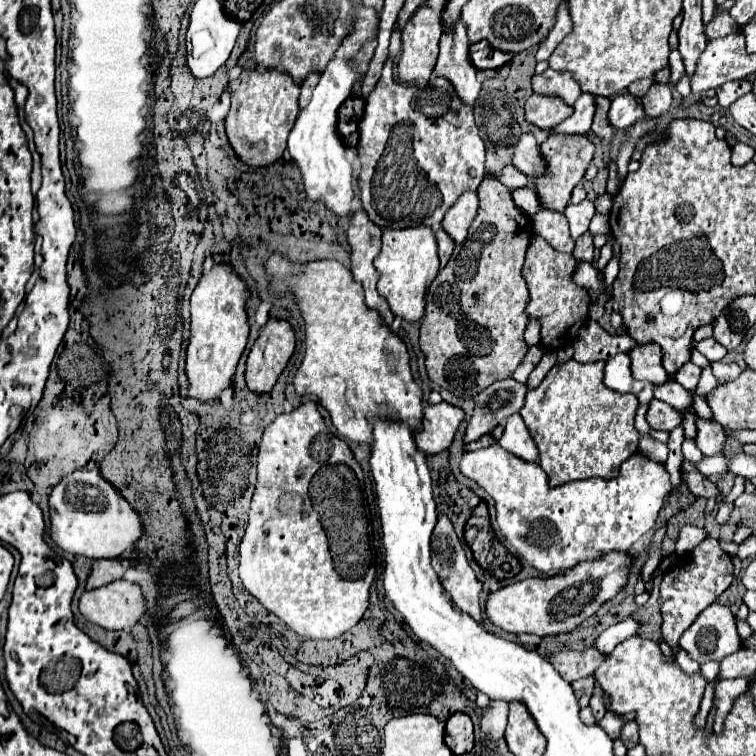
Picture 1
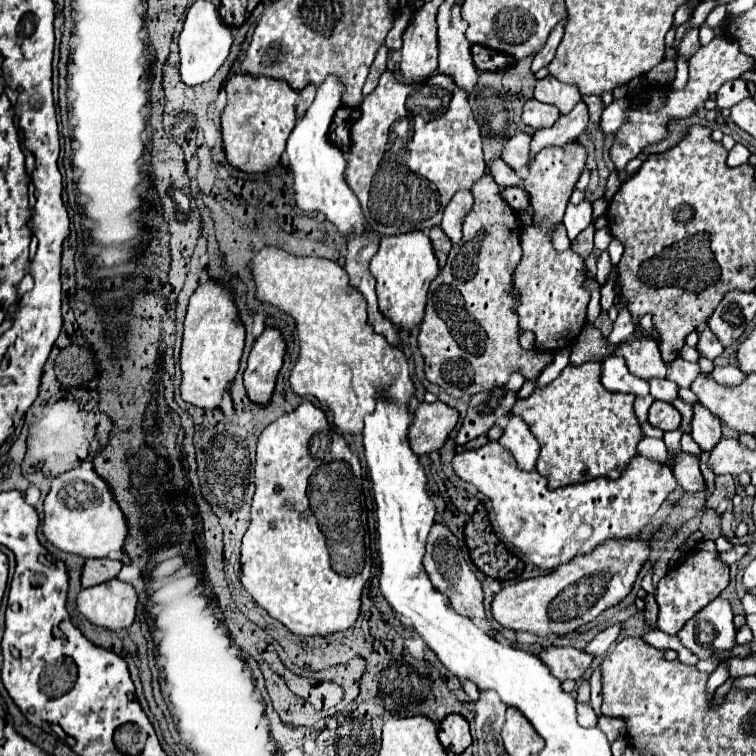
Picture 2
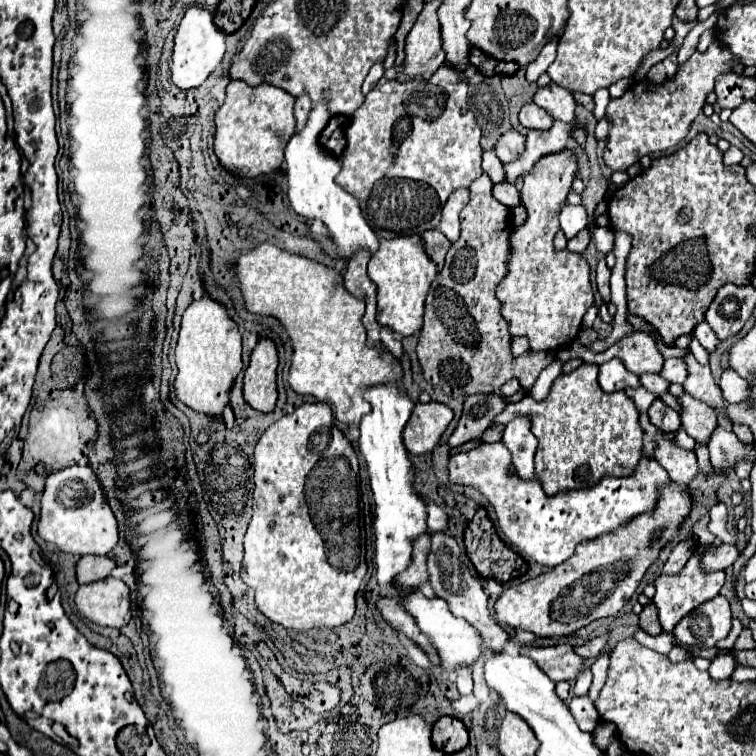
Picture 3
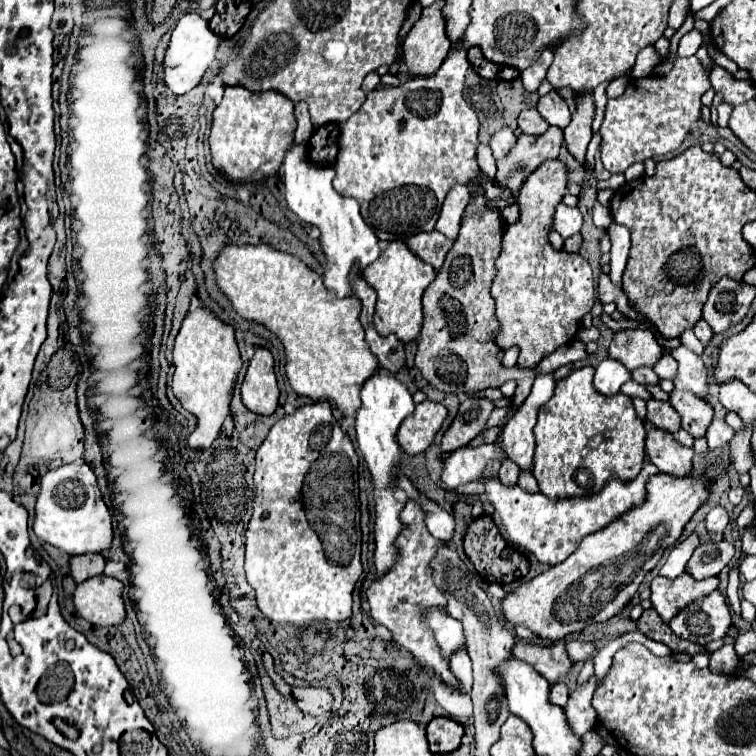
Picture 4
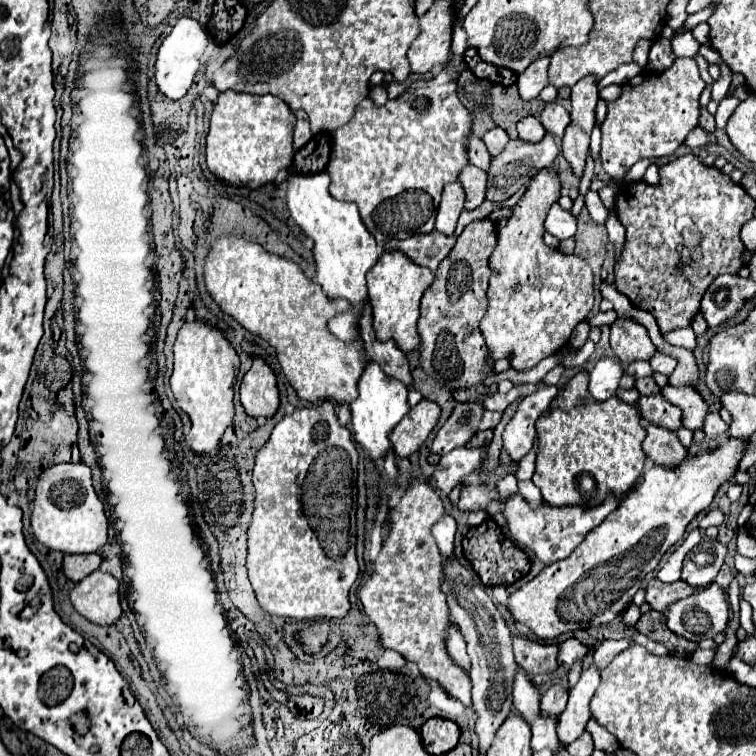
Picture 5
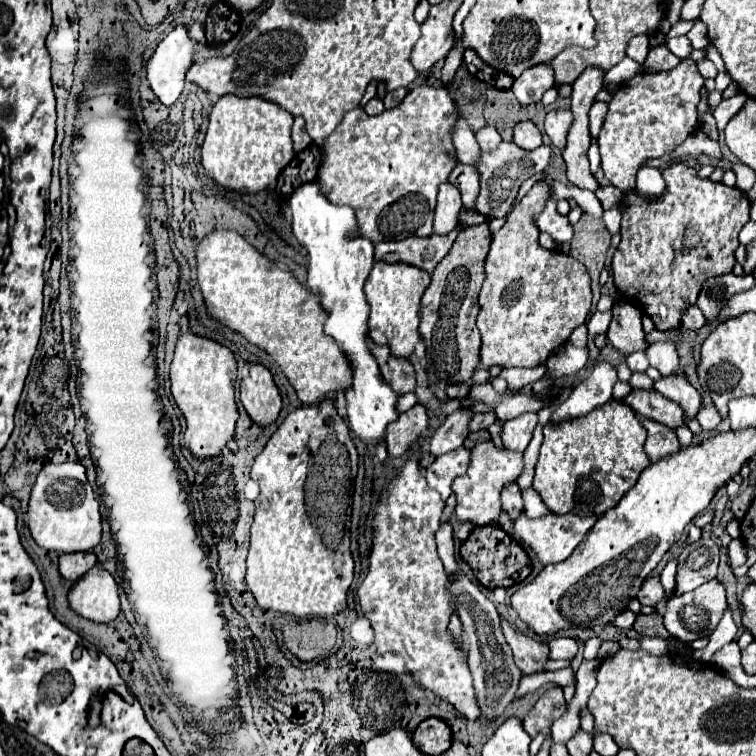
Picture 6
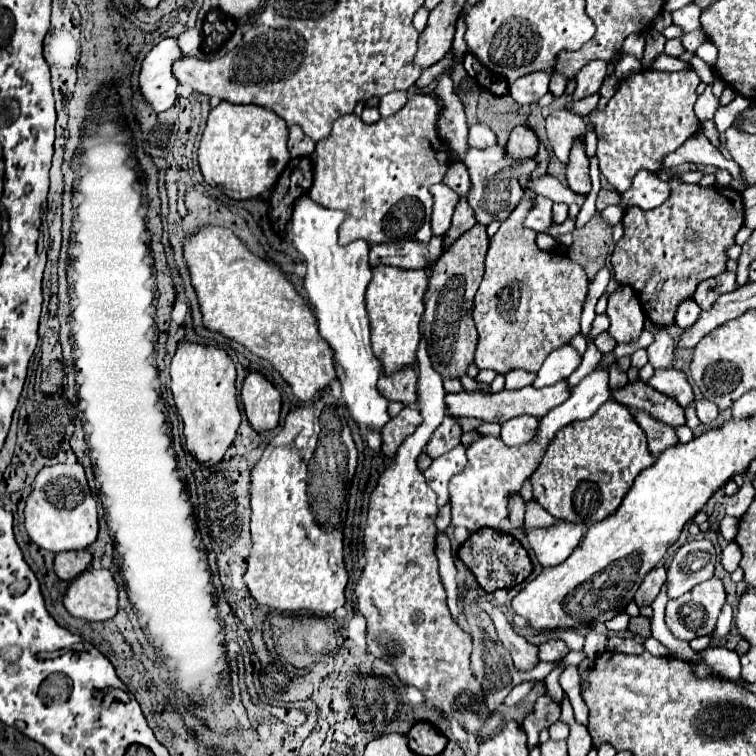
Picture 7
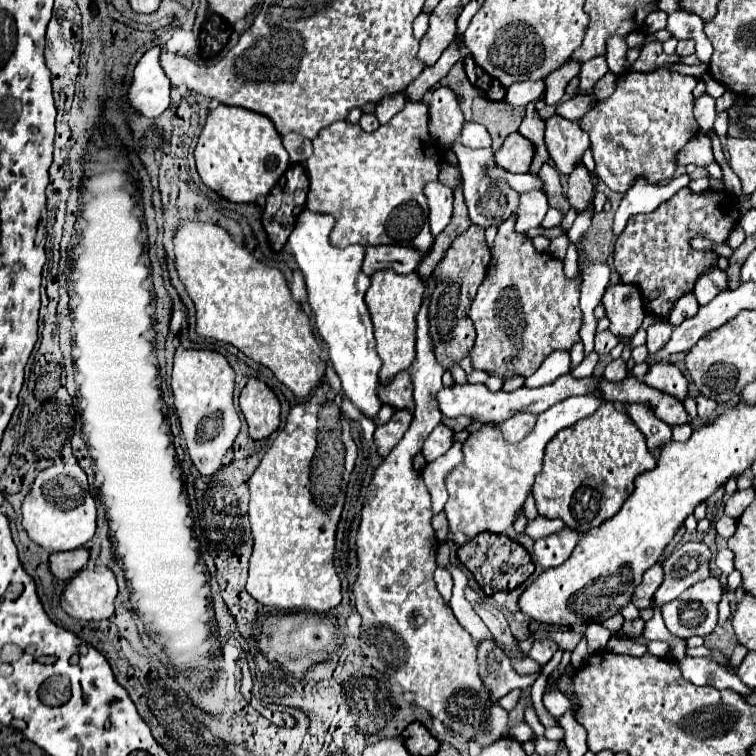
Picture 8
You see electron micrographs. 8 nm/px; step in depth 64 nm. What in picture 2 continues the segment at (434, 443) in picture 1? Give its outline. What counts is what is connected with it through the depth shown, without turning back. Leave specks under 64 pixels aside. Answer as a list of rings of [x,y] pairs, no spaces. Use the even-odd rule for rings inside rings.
[[[438,400],[434,404],[418,404],[414,410],[414,420],[408,428],[408,442],[412,452],[422,456],[440,450],[456,422],[458,412]]]

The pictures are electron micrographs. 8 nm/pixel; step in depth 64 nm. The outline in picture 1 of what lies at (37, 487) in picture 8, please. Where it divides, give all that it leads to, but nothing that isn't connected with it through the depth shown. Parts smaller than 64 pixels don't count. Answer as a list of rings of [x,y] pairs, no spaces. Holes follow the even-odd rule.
[[[76,470],[64,476],[48,498],[50,506],[50,538],[70,554],[80,554],[90,560],[118,558],[130,552],[142,534],[140,516],[130,504],[106,482],[98,470]]]

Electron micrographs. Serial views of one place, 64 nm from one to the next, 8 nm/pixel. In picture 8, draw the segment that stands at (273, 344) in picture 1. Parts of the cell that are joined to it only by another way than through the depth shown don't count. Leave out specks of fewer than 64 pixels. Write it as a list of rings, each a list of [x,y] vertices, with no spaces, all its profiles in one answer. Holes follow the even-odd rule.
[[[250,378],[240,392],[240,410],[248,422],[252,440],[268,438],[280,426],[280,402],[260,380]]]

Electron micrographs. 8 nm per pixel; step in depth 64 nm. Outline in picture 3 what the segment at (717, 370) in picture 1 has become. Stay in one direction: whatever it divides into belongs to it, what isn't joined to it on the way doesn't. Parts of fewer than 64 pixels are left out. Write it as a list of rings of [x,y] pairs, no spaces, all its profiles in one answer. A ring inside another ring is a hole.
[[[724,370],[722,372],[720,390],[724,394],[724,400],[728,400],[728,404],[748,402],[748,396],[750,396],[750,384],[744,382],[740,376],[736,376],[734,370]]]

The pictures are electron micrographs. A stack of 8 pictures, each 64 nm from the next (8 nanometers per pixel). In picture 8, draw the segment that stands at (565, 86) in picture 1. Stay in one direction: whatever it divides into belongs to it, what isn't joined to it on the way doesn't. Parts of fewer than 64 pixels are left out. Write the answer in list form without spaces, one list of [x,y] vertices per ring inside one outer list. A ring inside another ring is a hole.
[[[554,114],[546,120],[544,144],[556,170],[562,174],[570,174],[576,168],[576,164],[582,162],[582,156],[590,146],[590,140],[584,132],[580,132],[578,122],[570,122]]]

